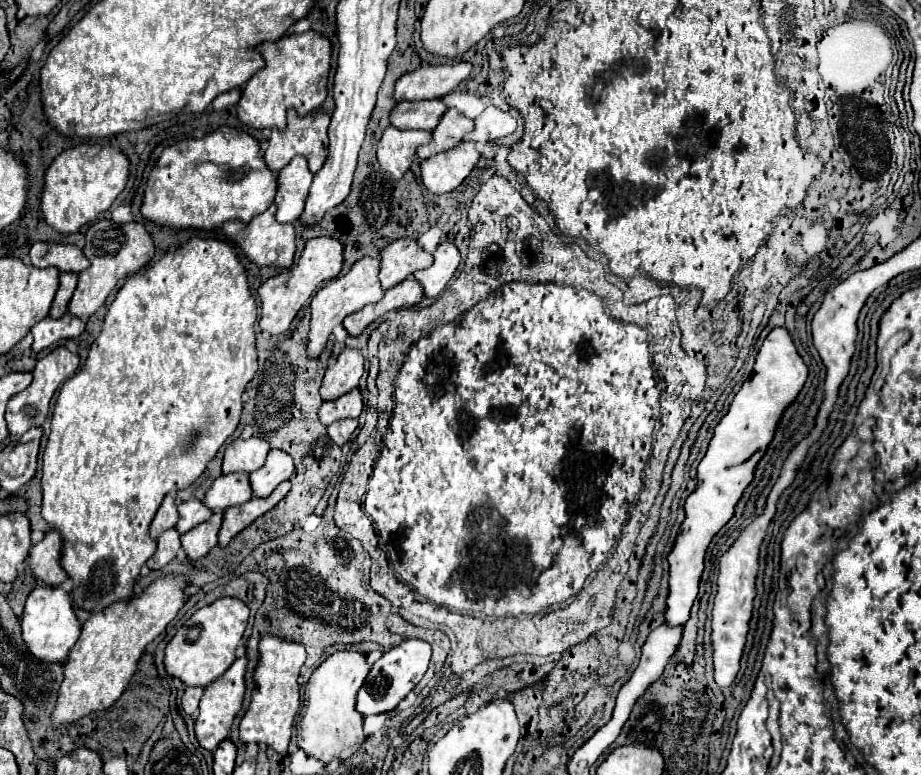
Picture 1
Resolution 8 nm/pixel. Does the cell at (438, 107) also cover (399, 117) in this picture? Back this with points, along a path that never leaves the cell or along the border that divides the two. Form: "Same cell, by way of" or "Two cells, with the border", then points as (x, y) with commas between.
Same cell, by way of (421, 113)

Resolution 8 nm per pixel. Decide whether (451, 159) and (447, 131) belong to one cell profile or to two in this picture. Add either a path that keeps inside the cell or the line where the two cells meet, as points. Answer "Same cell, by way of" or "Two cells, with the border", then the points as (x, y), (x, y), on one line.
Two cells, with the border (418, 160), (431, 158), (440, 152), (451, 150), (463, 141)

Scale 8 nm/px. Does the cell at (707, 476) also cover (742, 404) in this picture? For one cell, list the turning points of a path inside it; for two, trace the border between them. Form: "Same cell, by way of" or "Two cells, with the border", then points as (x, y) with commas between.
Same cell, by way of (739, 441)

